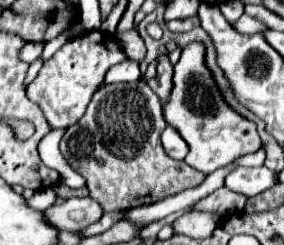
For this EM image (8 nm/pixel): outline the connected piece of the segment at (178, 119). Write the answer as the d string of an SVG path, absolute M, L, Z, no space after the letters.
M190 42L182 50L182 56L174 66L174 84L170 90L170 100L164 104L162 112L166 124L176 128L176 132L190 148L184 162L204 174L210 174L237 159L234 158L234 142L235 155L241 156L257 151L262 147L262 142L256 132L256 124L246 120L226 104L204 58L206 46L202 42Z

